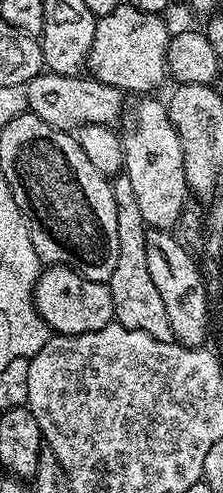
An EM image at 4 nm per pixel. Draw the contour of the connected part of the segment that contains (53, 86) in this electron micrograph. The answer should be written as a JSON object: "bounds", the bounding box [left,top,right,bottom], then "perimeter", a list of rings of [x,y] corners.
{"bounds":[25,72,124,131],"perimeter":[[[42,72],[33,77],[25,90],[28,100],[28,111],[41,118],[47,125],[63,131],[76,131],[85,125],[105,124],[113,126],[123,110],[124,93],[118,88],[110,87],[94,78],[83,76],[57,75]]]}

